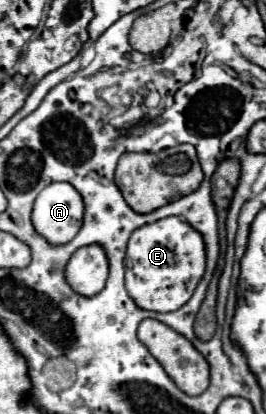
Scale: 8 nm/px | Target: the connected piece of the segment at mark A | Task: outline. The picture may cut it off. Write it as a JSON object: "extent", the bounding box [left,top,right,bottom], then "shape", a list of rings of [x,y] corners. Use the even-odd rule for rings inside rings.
{"extent":[31,183,83,245],"shape":[[[51,183],[35,199],[31,221],[49,245],[65,245],[83,223],[81,195],[69,183]]]}

